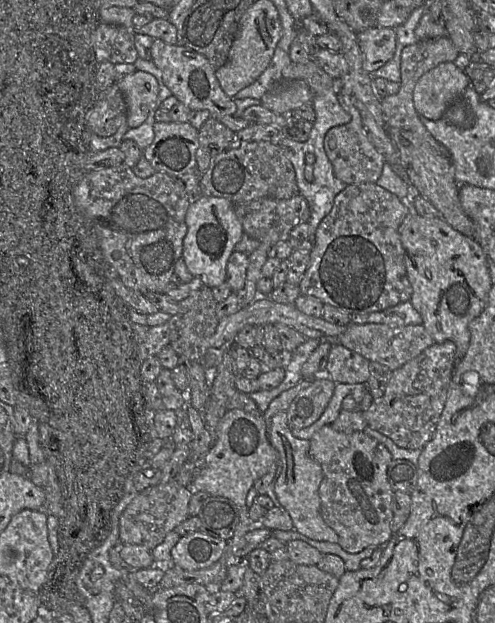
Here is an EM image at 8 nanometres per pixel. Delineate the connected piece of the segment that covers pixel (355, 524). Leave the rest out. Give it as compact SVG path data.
M325 425L311 437L310 455L321 466L323 479L319 488L321 515L325 523L339 537L339 545L348 553L358 553L367 547L383 547L391 538L393 493L387 477L387 468L393 457L379 441L363 431L345 433Z

